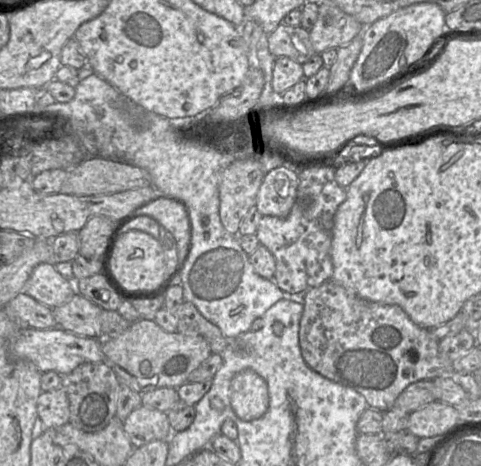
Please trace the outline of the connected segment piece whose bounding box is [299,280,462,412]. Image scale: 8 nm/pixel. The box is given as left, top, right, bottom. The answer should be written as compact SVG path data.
M333 280L306 290L303 306L299 345L304 361L323 377L363 395L368 407L385 412L411 383L462 373L455 372L453 361L440 352L439 339L429 329L414 323L400 306L363 299Z

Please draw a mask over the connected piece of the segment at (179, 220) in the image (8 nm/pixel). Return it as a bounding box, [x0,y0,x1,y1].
[137,194,191,258]

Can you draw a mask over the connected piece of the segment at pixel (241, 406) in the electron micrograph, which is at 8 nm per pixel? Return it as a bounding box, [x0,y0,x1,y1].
[230,369,269,421]

